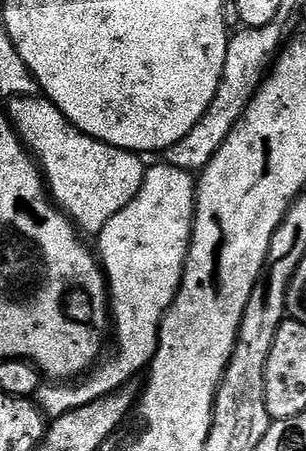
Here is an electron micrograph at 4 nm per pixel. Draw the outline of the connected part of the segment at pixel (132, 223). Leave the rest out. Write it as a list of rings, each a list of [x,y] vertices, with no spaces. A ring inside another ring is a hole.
[[[163,161],[157,163],[157,167],[149,166],[145,170],[144,184],[142,185],[142,189],[138,189],[138,197],[134,197],[134,201],[130,201],[130,205],[126,205],[126,209],[122,209],[122,213],[114,213],[114,217],[110,217],[106,229],[102,229],[102,233],[98,236],[98,243],[100,243],[100,251],[98,247],[98,258],[101,267],[104,269],[104,278],[108,281],[110,327],[113,332],[116,330],[116,352],[108,360],[105,358],[103,361],[97,362],[91,371],[87,372],[83,377],[77,378],[75,381],[43,382],[36,391],[34,401],[47,420],[57,419],[60,416],[64,416],[66,412],[72,412],[74,409],[82,408],[84,405],[93,404],[94,401],[108,396],[111,392],[118,390],[119,387],[124,387],[125,384],[133,380],[133,377],[136,377],[132,375],[138,374],[140,370],[141,374],[151,364],[152,358],[156,355],[156,346],[160,340],[160,322],[164,320],[164,315],[170,309],[170,305],[178,293],[180,282],[184,276],[184,266],[186,265],[186,257],[188,256],[188,244],[192,241],[192,218],[196,215],[196,185],[198,182],[197,176],[191,171],[183,171],[177,167],[171,167],[169,163]]]

